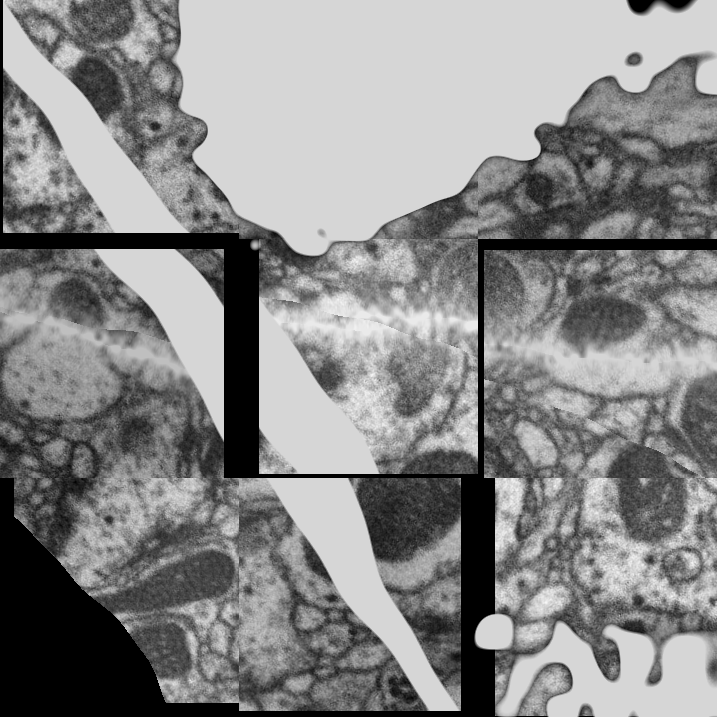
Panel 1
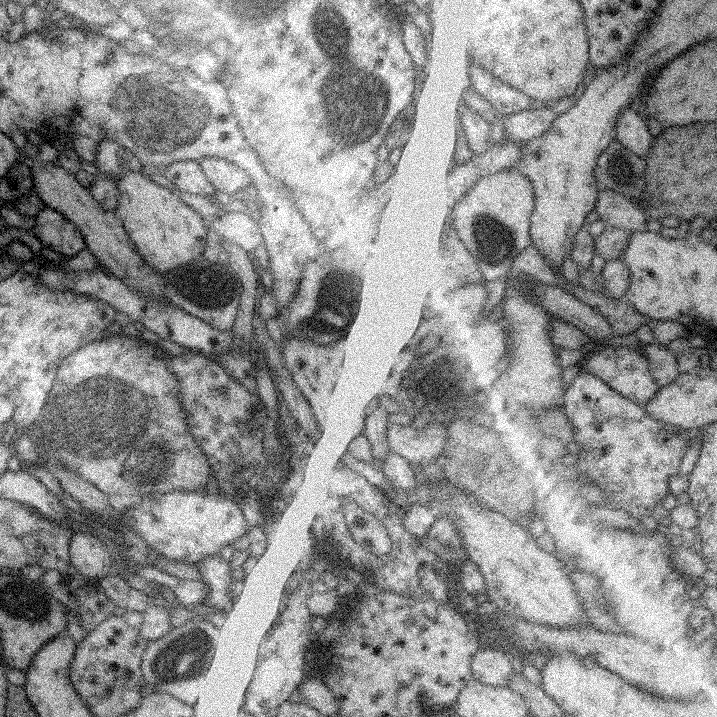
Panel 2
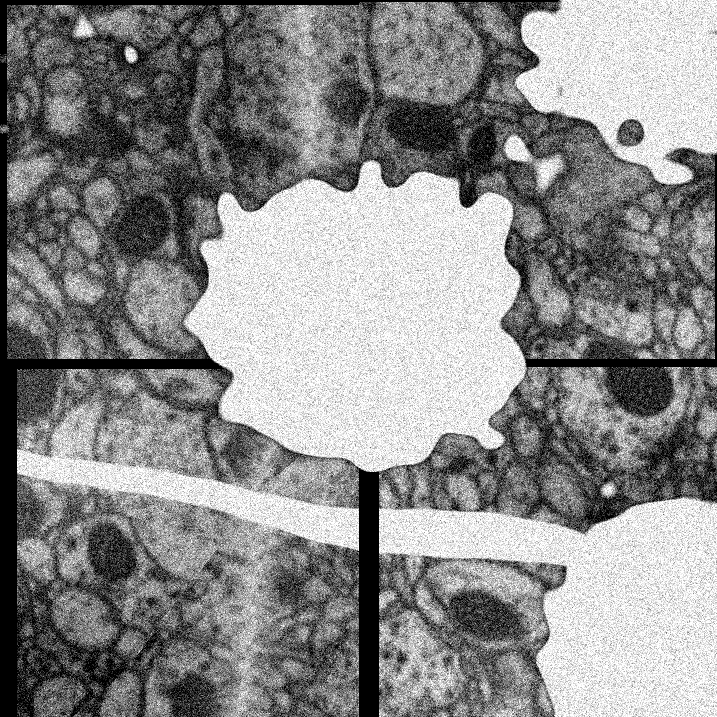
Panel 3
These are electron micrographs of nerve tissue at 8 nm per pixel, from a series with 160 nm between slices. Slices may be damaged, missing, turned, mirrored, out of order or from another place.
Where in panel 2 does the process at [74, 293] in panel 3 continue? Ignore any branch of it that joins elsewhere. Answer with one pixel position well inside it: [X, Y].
[53, 228]

